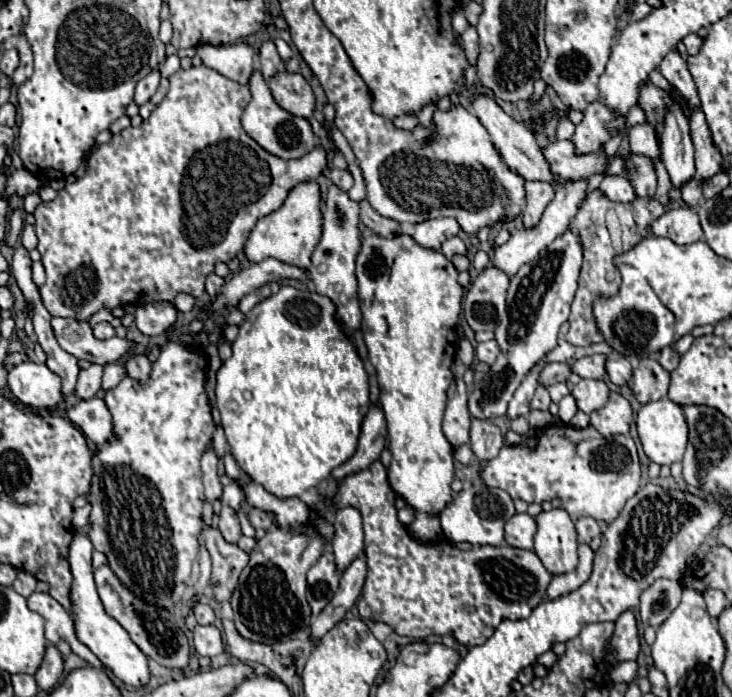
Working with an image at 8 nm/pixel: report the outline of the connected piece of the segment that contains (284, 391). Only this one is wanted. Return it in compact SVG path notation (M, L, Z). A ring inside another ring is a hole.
M281 286L277 294L259 302L247 314L247 320L239 326L237 340L233 342L233 356L229 360L225 360L221 370L217 372L217 390L215 390L217 392L217 408L221 414L221 424L223 424L231 454L235 456L235 460L239 462L243 472L247 472L251 476L251 480L261 484L269 494L283 498L283 500L293 498L293 496L301 496L305 490L319 486L331 474L333 468L341 466L343 462L347 462L353 456L353 452L357 448L357 440L359 440L361 422L363 422L367 408L369 408L369 384L367 384L365 366L355 350L355 344L347 338L347 334L343 332L335 314L337 314L337 308L327 296L321 296L321 294L309 292L309 290L297 290L293 286Z

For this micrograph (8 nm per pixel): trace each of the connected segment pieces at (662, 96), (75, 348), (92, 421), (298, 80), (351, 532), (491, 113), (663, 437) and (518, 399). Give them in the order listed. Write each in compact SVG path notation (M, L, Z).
M645 82L645 84L643 84L637 104L639 104L639 106L643 108L643 112L645 112L645 122L647 122L649 126L655 126L657 138L661 138L661 132L663 132L665 110L671 108L673 104L679 104L679 106L683 108L683 114L685 114L687 118L691 116L689 106L687 106L685 98L683 98L679 92L657 88L657 86L651 84L651 82Z
M51 318L51 326L59 346L65 352L95 364L117 362L125 354L129 354L131 348L135 346L133 340L117 338L117 336L109 340L95 340L91 326L87 322L79 322L71 318Z
M99 398L81 400L77 406L53 410L53 414L69 418L73 424L77 424L95 446L103 446L107 442L117 440L117 436L113 432L111 412L107 410L105 402Z
M277 72L271 80L269 80L269 88L273 92L275 102L291 112L293 116L301 116L301 118L311 118L313 110L315 110L315 96L313 90L309 86L309 82L299 74L299 72Z
M343 508L335 512L335 538L333 538L333 554L335 566L341 574L361 552L363 552L363 526L361 516L355 508Z
M477 94L473 98L473 110L479 118L479 122L485 126L485 130L489 132L493 144L497 146L497 150L501 152L505 164L515 170L519 176L523 176L525 180L545 180L549 184L557 184L557 178L551 176L551 170L547 168L547 164L543 164L543 156L539 156L539 146L537 146L537 140L533 136L533 132L529 132L529 128L525 128L523 124L515 122L511 116L507 116L495 100L483 96L483 94Z
M669 398L657 400L657 402L649 402L645 404L639 412L637 412L637 434L643 446L643 452L647 454L647 458L659 466L667 464L671 466L673 462L681 462L685 446L687 446L687 422L683 420L683 412L679 412L679 404L671 402Z
M539 360L529 370L529 374L523 378L519 388L515 390L515 394L513 394L511 402L509 402L509 410L507 410L509 418L517 418L517 416L527 416L529 414L529 402L531 402L531 396L533 396L535 388L539 386L539 374L541 374L543 366L545 366L545 362Z

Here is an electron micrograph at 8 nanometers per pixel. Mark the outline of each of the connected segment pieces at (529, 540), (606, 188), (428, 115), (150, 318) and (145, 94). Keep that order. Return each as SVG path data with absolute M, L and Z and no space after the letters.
M515 514L505 524L505 542L513 548L531 550L535 536L535 520L529 514Z
M609 174L603 176L597 190L601 190L613 202L631 202L637 198L635 190L623 176L609 176Z
M427 104L419 114L417 120L423 128L433 128L433 112L435 112L435 104Z
M151 302L135 308L135 324L145 336L161 336L177 320L177 308L171 302Z
M151 70L143 80L139 80L139 84L135 88L135 102L139 106L149 102L149 98L155 94L157 86L159 86L159 70Z

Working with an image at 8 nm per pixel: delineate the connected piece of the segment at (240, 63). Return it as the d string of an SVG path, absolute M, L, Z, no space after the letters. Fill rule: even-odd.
M203 44L197 48L197 56L207 68L213 68L239 84L247 84L253 72L253 48L249 44L233 44L233 46Z

